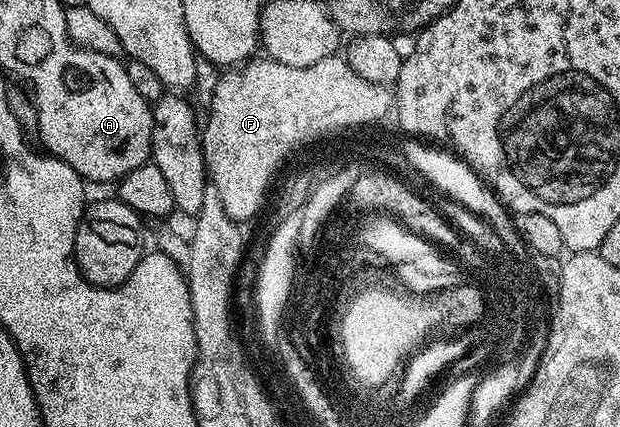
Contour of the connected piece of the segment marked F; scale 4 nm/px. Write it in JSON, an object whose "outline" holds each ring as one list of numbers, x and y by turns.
{"outline":[[327,55,326,62,320,62,311,68,307,68,307,70,296,70,296,67,290,67,268,58,257,59,258,58,249,60,243,65,228,69,216,79,209,96,211,97,211,110,207,122,204,121,201,132,203,159,207,165,207,172,210,181,213,183,213,189,217,192,217,196,221,196,221,204,225,204,225,212,228,216,234,218,235,221,240,224,246,223,246,218,253,217,255,213,260,213,260,210,263,208,263,205,259,202,260,191,263,191,263,187,266,185,272,185,273,181,269,178,271,166,275,166,275,158,283,158,283,150,287,150,287,146,291,146,291,142,299,142,299,138,317,138,317,136,327,134,327,132,331,132,331,130,335,131,335,128,339,128,339,126,353,124,353,122,374,120,374,122,378,123,382,121,382,117,386,113,390,113,393,106,392,91,384,83,369,82,363,77,357,76,357,74,353,72,351,66,348,65,346,59,340,55]]}

